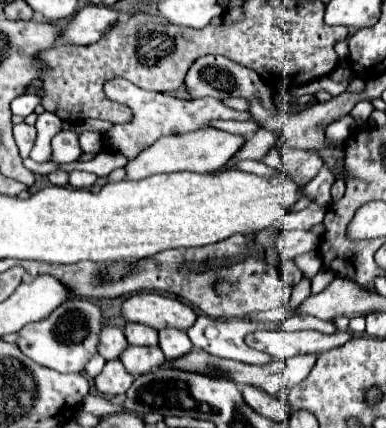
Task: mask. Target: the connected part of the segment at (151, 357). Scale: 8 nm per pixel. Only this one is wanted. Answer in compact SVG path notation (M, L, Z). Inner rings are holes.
M128 346L120 354L120 362L124 364L124 368L130 374L138 376L138 374L146 374L146 372L152 372L152 370L160 368L162 362L164 362L164 354L160 352L158 346L152 346L152 348Z

